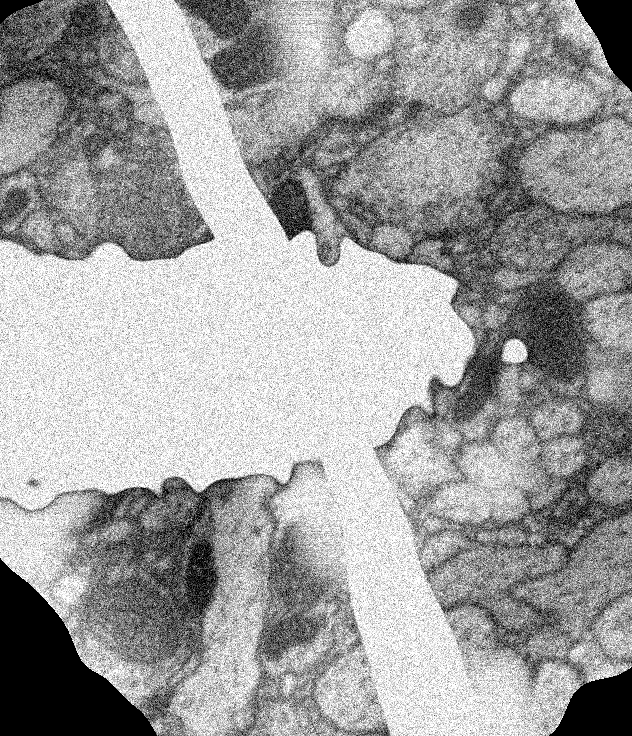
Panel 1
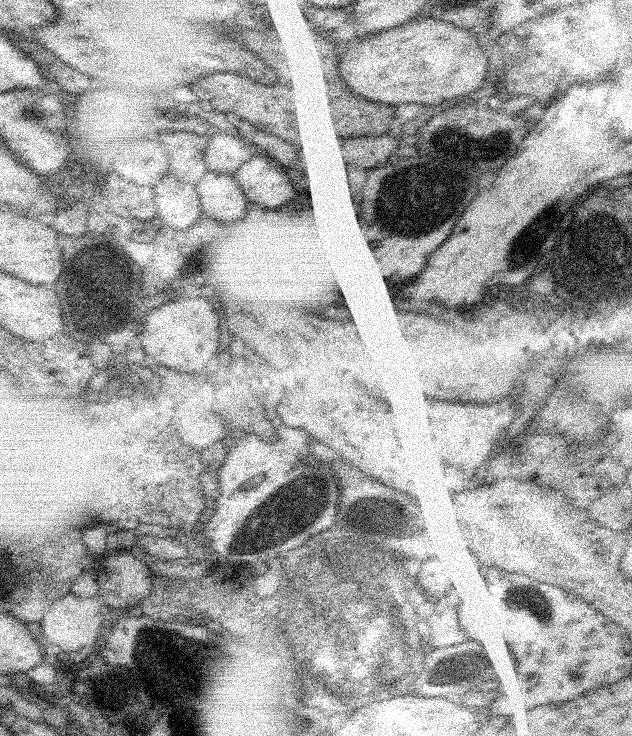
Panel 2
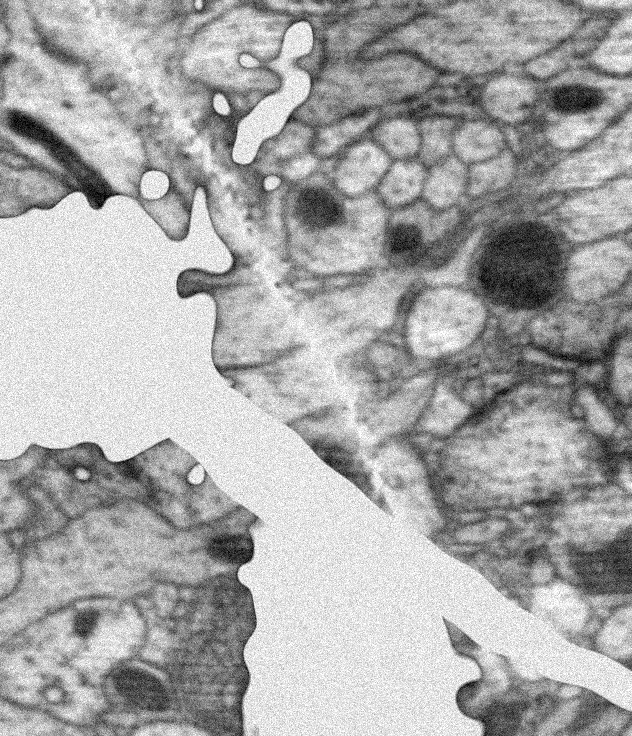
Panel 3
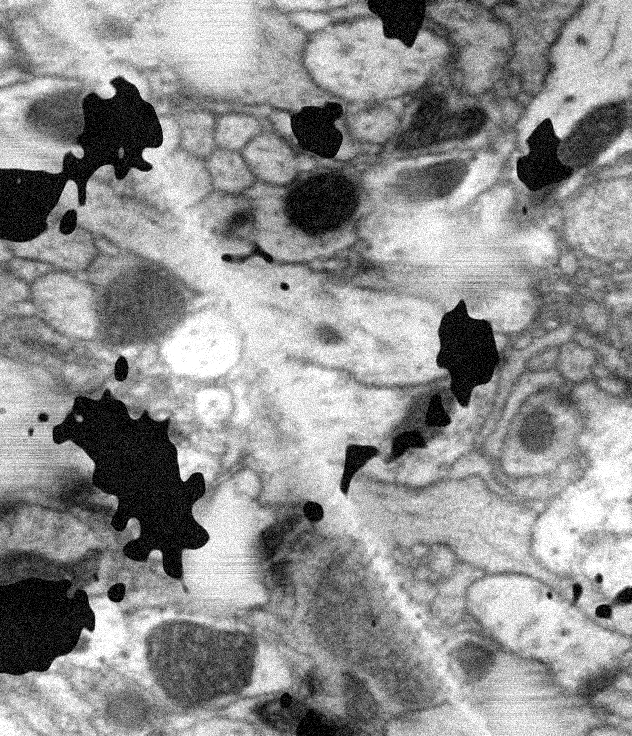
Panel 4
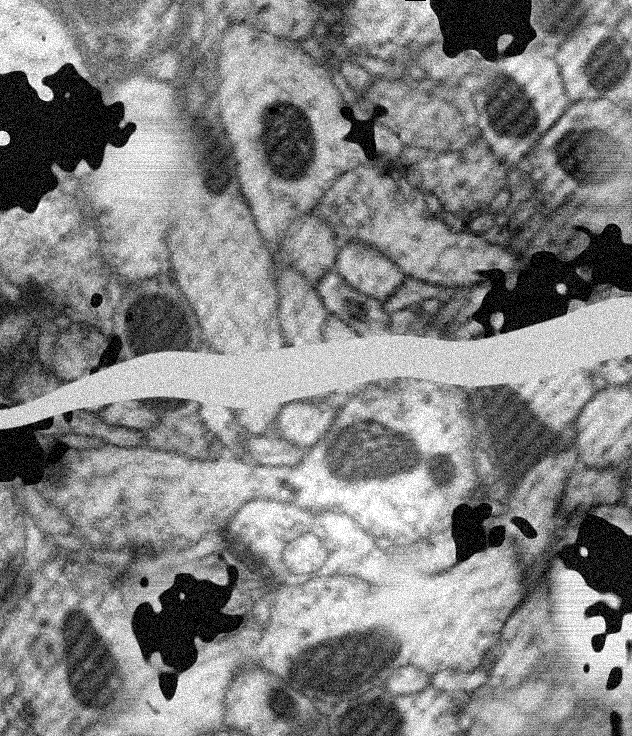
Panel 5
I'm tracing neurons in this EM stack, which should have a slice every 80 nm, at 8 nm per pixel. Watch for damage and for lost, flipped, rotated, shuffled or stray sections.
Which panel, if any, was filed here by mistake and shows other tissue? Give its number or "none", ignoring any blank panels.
5

